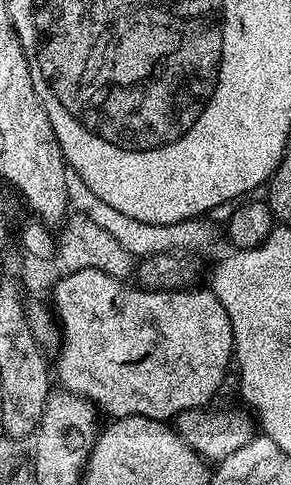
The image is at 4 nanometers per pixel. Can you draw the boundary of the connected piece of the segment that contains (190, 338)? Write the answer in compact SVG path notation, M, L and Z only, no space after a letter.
M95 268L83 269L79 272L71 272L63 278L56 281L53 290L50 292L49 298L51 297L53 304L53 314L59 324L61 332L61 342L58 344L57 350L59 350L59 375L57 371L57 379L61 382L62 390L70 391L72 395L80 395L82 399L86 399L87 402L93 404L100 412L103 411L112 420L124 419L130 415L140 415L141 417L149 417L150 419L162 419L164 421L174 420L176 415L180 415L183 411L188 411L194 407L206 408L207 403L215 394L219 391L219 386L223 383L223 378L227 375L227 366L232 366L233 363L233 352L235 350L235 342L233 341L233 329L231 328L231 322L229 321L229 313L225 313L225 305L221 305L221 301L211 292L210 289L203 289L203 291L191 291L192 289L138 289L139 291L127 291L126 282L122 278L115 278L110 276L109 273L101 272Z

